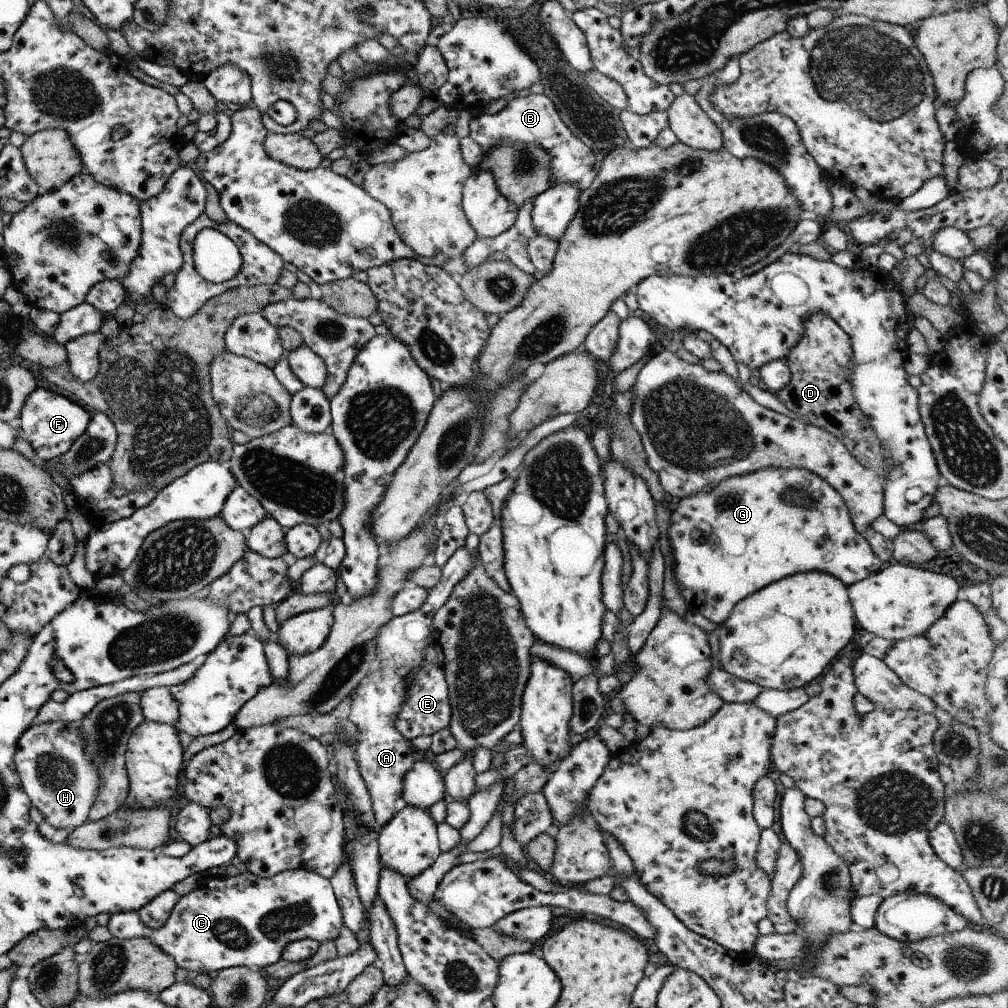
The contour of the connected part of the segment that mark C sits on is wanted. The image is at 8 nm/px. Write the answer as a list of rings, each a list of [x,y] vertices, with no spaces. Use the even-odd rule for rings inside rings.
[[[247,869],[236,876],[204,879],[188,894],[179,897],[175,910],[162,928],[151,929],[142,924],[138,912],[119,912],[111,914],[107,929],[117,939],[142,937],[154,942],[160,950],[173,957],[180,967],[195,973],[210,974],[225,968],[248,966],[264,970],[282,959],[284,948],[291,942],[302,939],[316,942],[332,942],[338,938],[344,926],[342,911],[332,883],[315,872],[296,869],[281,872],[268,878],[252,874]]]

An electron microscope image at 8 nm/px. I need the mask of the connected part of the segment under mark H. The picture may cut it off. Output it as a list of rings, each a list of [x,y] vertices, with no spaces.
[[[34,722],[18,740],[14,754],[16,770],[22,782],[22,788],[28,795],[34,808],[56,829],[65,829],[70,833],[88,821],[89,812],[98,790],[100,776],[92,760],[84,752],[81,722]]]

